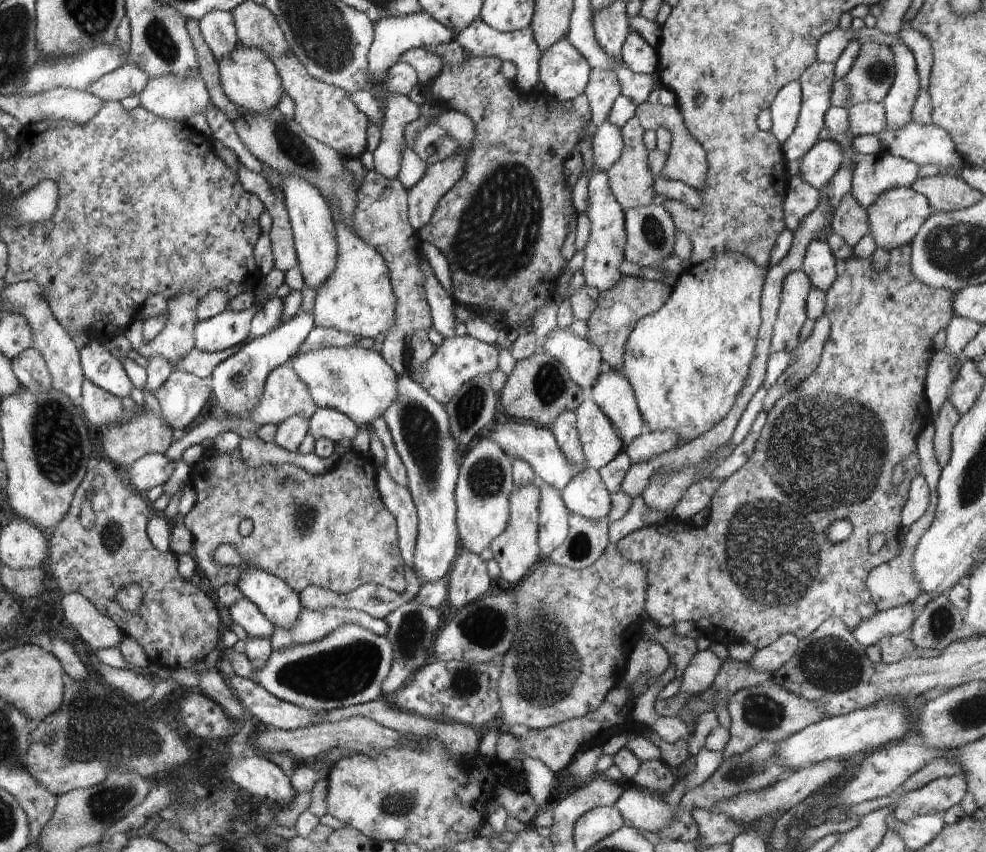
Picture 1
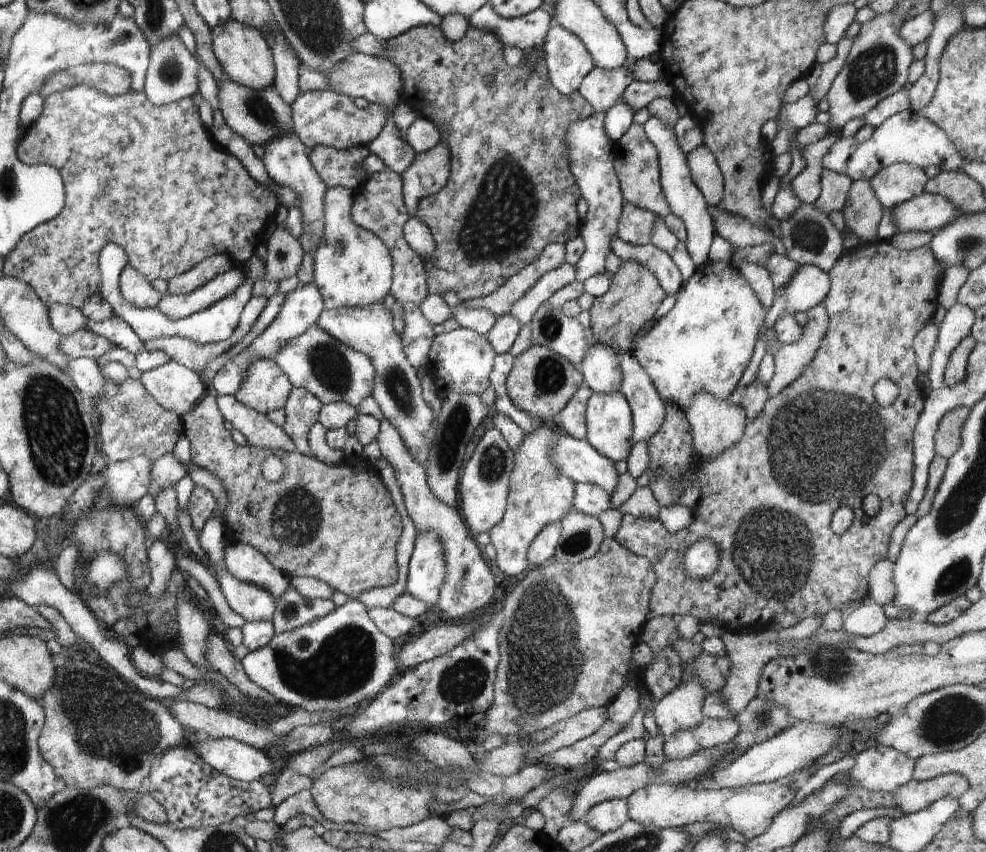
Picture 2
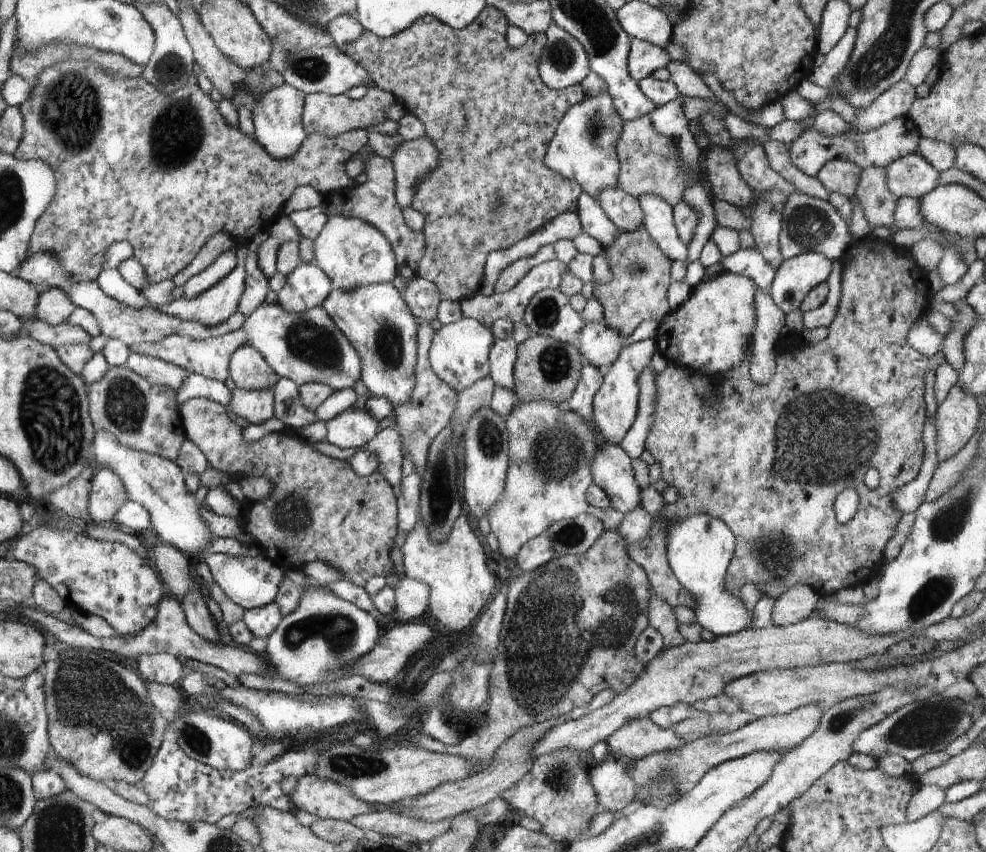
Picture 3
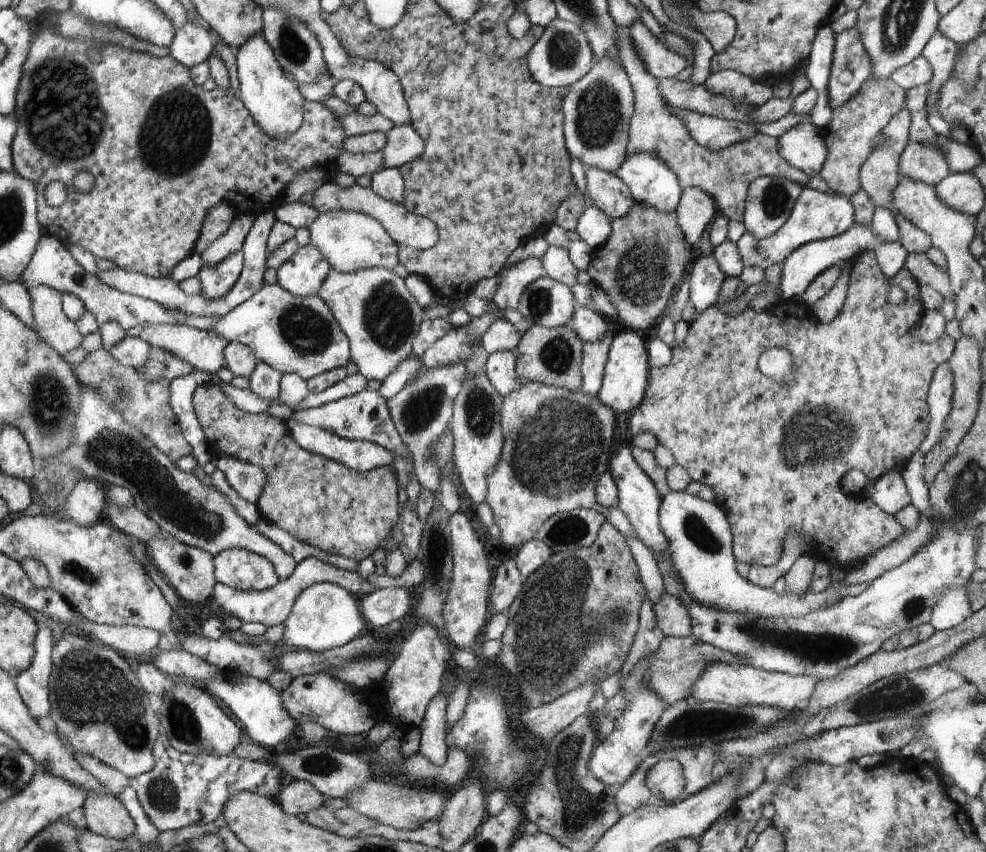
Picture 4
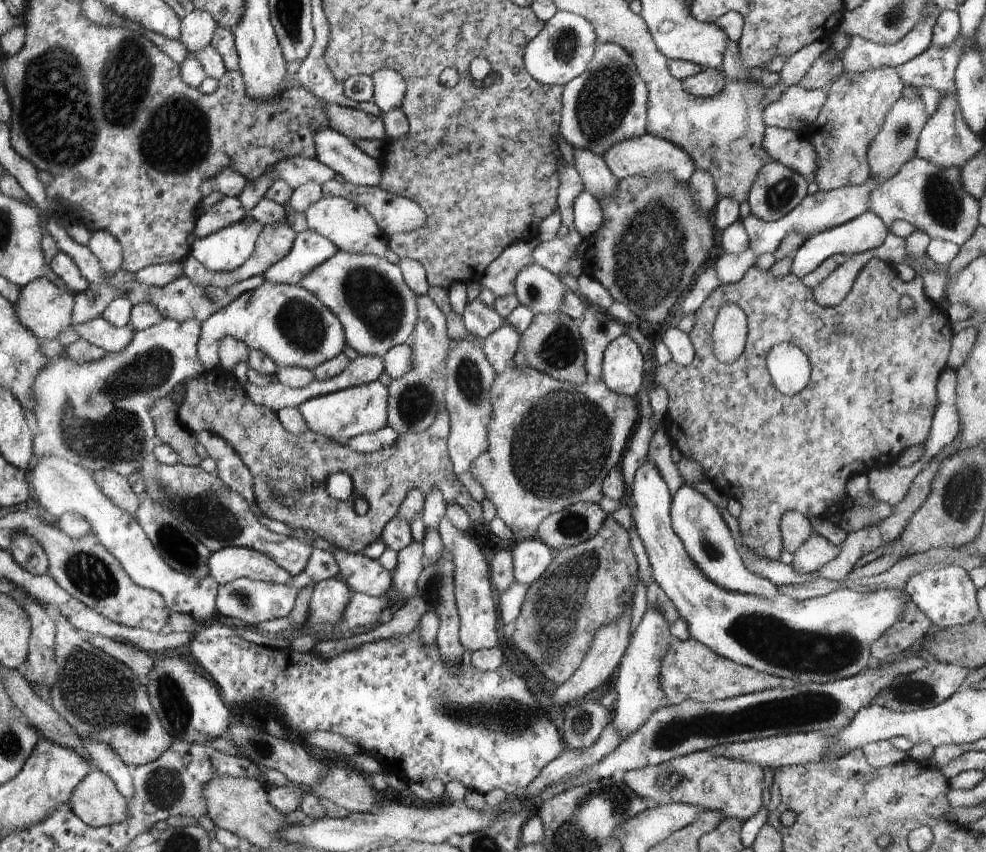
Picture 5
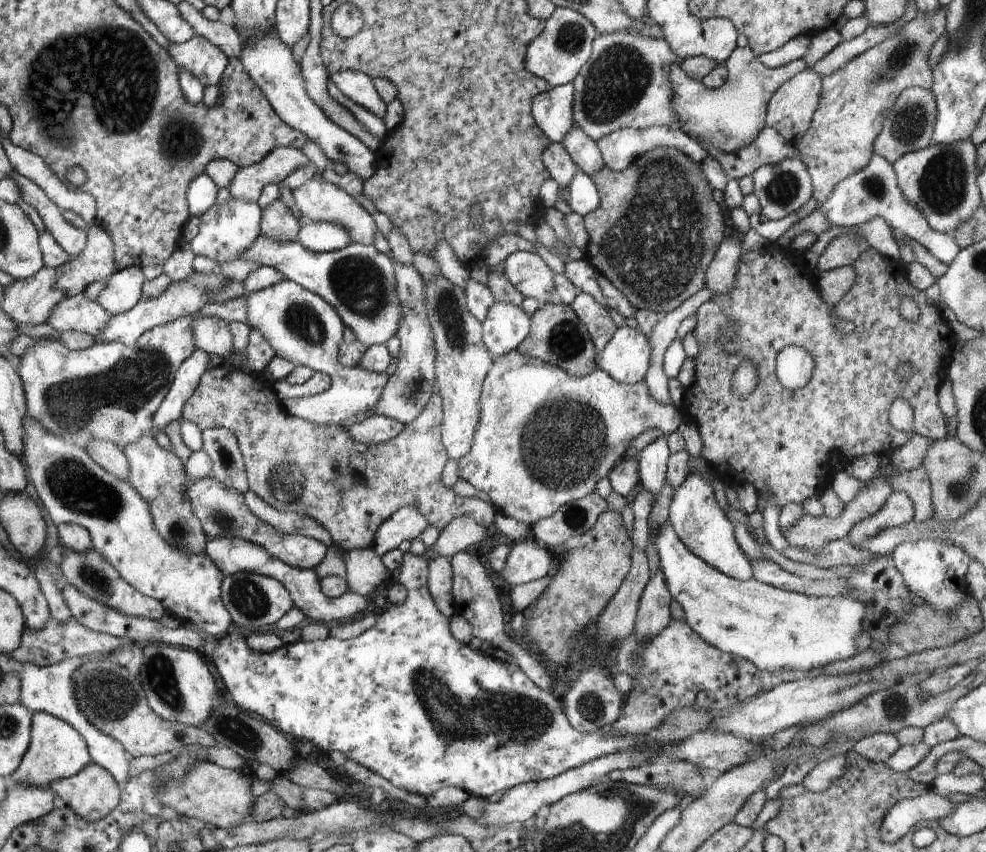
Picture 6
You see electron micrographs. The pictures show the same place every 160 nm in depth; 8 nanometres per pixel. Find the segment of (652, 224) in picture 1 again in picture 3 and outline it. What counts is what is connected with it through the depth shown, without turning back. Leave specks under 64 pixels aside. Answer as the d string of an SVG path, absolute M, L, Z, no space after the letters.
M620 188L604 189L597 200L606 216L620 231L630 233L644 224L639 200Z

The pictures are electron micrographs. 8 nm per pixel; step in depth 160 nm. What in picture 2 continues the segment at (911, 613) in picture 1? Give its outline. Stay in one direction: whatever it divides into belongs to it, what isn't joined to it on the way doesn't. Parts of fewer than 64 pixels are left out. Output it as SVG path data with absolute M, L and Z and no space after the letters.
M868 601L845 613L843 630L859 637L869 637L881 631L889 620L880 605Z

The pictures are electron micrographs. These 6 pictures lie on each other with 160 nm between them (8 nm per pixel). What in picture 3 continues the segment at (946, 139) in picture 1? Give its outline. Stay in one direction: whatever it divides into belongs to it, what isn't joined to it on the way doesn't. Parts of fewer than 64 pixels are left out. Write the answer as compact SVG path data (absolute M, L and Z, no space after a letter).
M906 114L887 122L881 127L865 133L843 134L827 137L818 131L809 130L801 134L794 142L789 144L794 166L809 177L815 177L819 170L832 160L842 160L857 164L862 170L870 167L886 169L889 164L903 156L918 153L919 142L922 136L915 122Z

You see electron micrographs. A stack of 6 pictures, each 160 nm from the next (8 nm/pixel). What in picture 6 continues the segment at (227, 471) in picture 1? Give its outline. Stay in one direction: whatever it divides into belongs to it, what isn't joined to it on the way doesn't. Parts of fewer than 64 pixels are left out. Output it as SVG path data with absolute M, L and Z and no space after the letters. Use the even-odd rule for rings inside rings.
M224 364L210 367L202 374L194 394L186 400L182 418L197 424L201 431L213 427L232 430L243 455L249 491L280 512L296 512L314 518L314 521L326 528L333 545L342 552L371 549L378 528L404 506L418 510L438 530L444 530L454 518L460 516L472 518L476 524L486 528L497 518L498 511L492 504L477 497L459 497L453 488L446 488L442 482L442 472L449 457L441 440L443 406L437 391L418 418L406 424L396 438L379 444L362 444L350 436L346 426L316 424L288 414L273 390L273 383L263 374L244 373L230 364ZM354 454L360 454L366 460L366 468L361 474L353 472L352 488L345 490L339 485L334 462L346 465Z

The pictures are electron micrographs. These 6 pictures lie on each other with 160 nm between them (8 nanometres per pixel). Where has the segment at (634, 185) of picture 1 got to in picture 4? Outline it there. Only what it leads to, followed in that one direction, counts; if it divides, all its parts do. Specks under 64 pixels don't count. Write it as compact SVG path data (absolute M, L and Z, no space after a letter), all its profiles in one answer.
M617 26L616 30L621 66L628 75L635 96L635 111L630 121L626 158L641 152L658 157L674 172L682 190L690 187L703 190L715 200L715 204L730 221L743 222L747 190L754 179L778 177L795 182L804 189L808 187L811 178L782 158L778 138L760 134L716 152L702 148L688 134L682 119L669 110L672 106L665 102L657 87L659 79L646 72L641 59L634 52L629 29Z

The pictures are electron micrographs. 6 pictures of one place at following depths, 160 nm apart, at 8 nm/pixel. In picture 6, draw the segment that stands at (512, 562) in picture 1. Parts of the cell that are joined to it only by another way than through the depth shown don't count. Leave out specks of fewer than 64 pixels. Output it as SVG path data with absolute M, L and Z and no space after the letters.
M517 349L494 358L493 366L490 368L489 374L486 374L486 379L482 384L479 400L480 415L478 416L478 426L476 426L474 438L470 442L470 452L466 456L462 456L462 459L456 461L456 464L458 464L458 478L470 483L477 491L486 492L492 501L492 505L499 513L510 516L514 520L518 520L518 522L522 522L530 527L533 527L538 520L553 516L566 502L584 498L590 492L595 492L596 482L600 478L604 478L604 476L609 476L609 473L616 467L616 464L625 455L630 454L629 446L632 440L642 434L644 430L658 428L663 434L672 434L674 430L680 428L684 418L678 407L656 402L650 396L648 386L646 386L644 380L631 384L617 382L608 372L599 368L587 376L573 376L554 364L543 362L526 354L520 354L520 350Z

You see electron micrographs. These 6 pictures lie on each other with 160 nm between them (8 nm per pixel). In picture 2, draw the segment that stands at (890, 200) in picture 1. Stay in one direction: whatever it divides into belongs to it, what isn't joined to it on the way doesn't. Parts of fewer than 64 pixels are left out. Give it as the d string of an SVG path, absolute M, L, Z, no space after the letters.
M926 191L894 205L890 210L896 233L906 234L910 231L932 232L967 215L956 212L953 204L944 197Z

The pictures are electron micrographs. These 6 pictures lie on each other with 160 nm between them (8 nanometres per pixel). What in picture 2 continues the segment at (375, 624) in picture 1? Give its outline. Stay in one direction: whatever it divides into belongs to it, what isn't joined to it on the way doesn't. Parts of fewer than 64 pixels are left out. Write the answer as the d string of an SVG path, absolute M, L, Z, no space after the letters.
M290 586L275 602L273 629L276 635L313 623L333 613L336 605L332 599L309 599Z

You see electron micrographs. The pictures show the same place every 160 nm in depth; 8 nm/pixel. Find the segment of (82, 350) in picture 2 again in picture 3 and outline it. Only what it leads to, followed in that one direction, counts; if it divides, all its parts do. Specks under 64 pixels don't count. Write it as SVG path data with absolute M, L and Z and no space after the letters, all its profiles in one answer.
M40 319L24 321L24 332L42 344L51 346L55 351L68 345L88 345L92 337L80 326L62 323L53 327Z

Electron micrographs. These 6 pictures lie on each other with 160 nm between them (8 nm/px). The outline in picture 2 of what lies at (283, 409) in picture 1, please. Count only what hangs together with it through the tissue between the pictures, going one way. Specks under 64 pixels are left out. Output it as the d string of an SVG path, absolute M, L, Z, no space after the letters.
M257 359L246 374L242 386L233 394L238 402L263 415L286 406L294 387L276 361Z

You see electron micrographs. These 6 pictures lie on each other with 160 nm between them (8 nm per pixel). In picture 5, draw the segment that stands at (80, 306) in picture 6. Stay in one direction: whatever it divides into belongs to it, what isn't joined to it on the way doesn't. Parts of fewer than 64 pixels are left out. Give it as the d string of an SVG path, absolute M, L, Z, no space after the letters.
M103 316L81 325L72 322L70 329L76 330L86 342L102 348L107 353L119 353L126 350L135 335L135 331L131 328L112 326Z

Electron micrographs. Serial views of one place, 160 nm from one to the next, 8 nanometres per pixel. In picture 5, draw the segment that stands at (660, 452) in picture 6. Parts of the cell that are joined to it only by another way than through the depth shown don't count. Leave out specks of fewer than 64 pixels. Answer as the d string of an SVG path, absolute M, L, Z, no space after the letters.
M646 461L637 468L632 480L632 506L629 507L629 511L636 532L649 556L653 580L674 603L679 615L686 622L691 638L728 660L749 666L761 673L787 679L790 683L830 683L853 677L868 668L872 661L873 642L882 637L897 621L898 615L907 606L907 601L911 600L904 590L905 586L902 589L885 588L866 594L840 589L813 599L795 599L781 594L774 600L724 590L707 579L686 552L682 540L671 525L671 502L669 488L651 461Z

